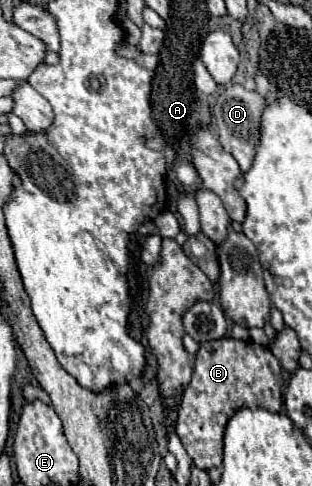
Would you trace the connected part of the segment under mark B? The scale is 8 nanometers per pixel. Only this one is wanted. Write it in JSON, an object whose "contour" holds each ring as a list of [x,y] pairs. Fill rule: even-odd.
{"contour":[[[221,338],[201,344],[177,420],[177,434],[201,470],[219,468],[223,460],[223,428],[239,408],[265,408],[280,412],[283,405],[282,367],[269,348],[251,340]]]}

